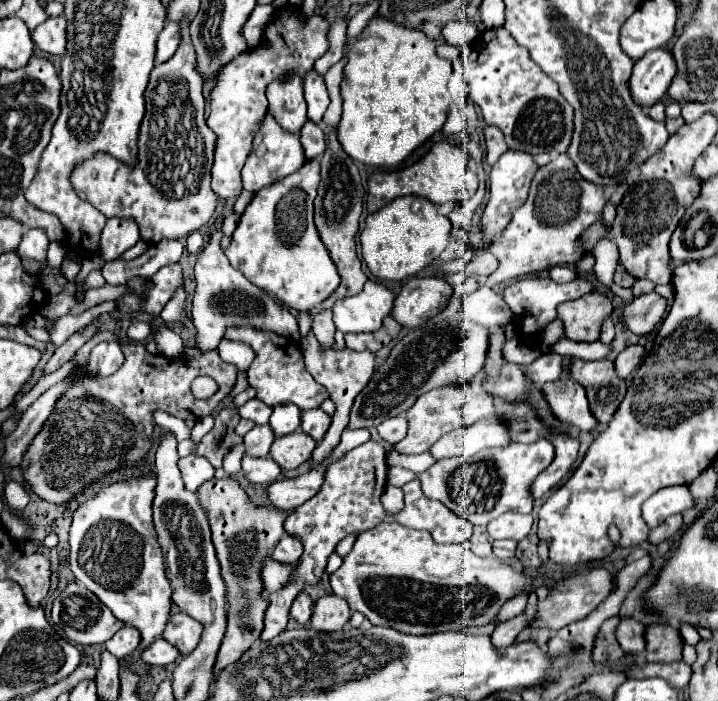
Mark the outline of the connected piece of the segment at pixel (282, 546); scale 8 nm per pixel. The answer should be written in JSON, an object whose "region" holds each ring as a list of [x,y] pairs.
{"region":[[[285,536],[281,538],[281,542],[275,546],[271,558],[281,562],[281,564],[297,564],[299,558],[303,554],[303,544],[297,540],[297,538],[291,538],[291,536]]]}

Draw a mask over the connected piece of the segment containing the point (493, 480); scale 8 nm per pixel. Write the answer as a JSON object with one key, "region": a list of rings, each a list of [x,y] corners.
{"region":[[[537,440],[533,444],[509,444],[505,448],[487,448],[467,460],[447,458],[437,460],[429,470],[417,478],[425,498],[443,502],[455,514],[467,518],[475,526],[485,526],[505,512],[531,514],[531,484],[539,472],[553,462],[555,450],[549,440]]]}

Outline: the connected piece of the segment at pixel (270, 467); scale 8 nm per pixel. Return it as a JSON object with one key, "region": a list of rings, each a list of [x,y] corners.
{"region":[[[243,456],[243,474],[249,482],[263,484],[263,482],[275,482],[277,476],[281,474],[279,466],[271,458],[253,458],[253,456]]]}

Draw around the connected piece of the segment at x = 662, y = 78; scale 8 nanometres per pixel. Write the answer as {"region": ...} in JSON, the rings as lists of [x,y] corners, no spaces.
{"region":[[[657,48],[647,52],[633,66],[633,74],[629,80],[633,100],[641,104],[641,108],[651,108],[667,94],[673,76],[675,76],[675,60],[669,50]]]}

